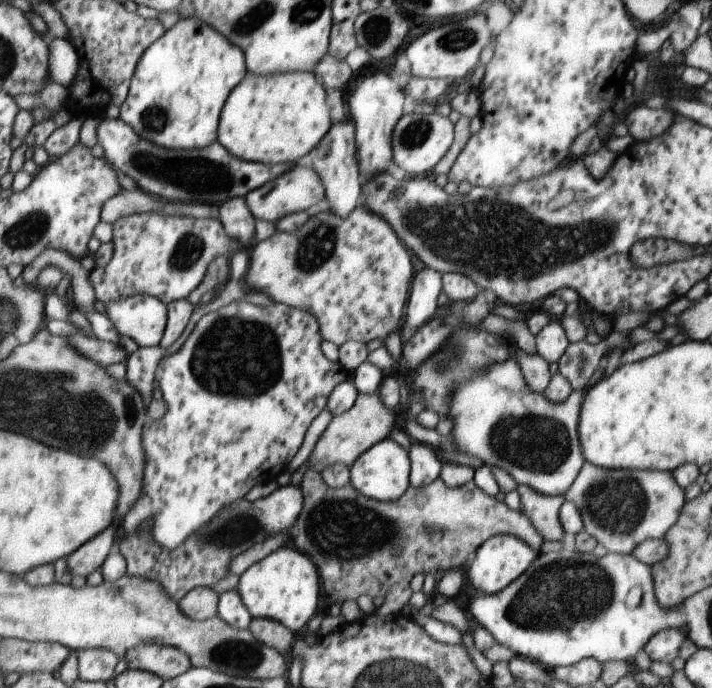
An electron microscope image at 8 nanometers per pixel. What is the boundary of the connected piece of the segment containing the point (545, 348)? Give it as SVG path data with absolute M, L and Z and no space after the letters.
M556 318L549 319L549 322L533 336L533 342L536 353L544 358L548 365L557 362L570 343L567 332Z

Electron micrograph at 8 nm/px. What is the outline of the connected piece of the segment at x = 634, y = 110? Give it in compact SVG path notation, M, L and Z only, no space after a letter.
M639 104L632 106L623 118L627 135L636 142L647 142L655 136L662 136L663 132L671 126L672 114L665 109L653 110Z

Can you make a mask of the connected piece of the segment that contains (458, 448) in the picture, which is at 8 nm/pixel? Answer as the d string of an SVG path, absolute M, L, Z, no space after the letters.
M510 356L505 362L495 362L480 373L473 374L465 382L457 382L457 385L451 388L451 404L446 417L452 422L449 435L453 439L455 452L475 456L481 460L482 465L506 470L517 485L529 486L543 496L563 497L585 461L577 434L584 394L579 390L571 390L563 402L553 404L544 395L527 388L525 381L520 364Z

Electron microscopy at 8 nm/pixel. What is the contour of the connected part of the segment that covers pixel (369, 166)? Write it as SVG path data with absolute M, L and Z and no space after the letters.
M373 72L369 76L357 80L355 90L349 94L347 100L347 117L354 126L354 141L357 157L357 168L363 182L385 174L385 164L391 158L392 133L397 121L401 118L401 104L403 92L385 72Z

